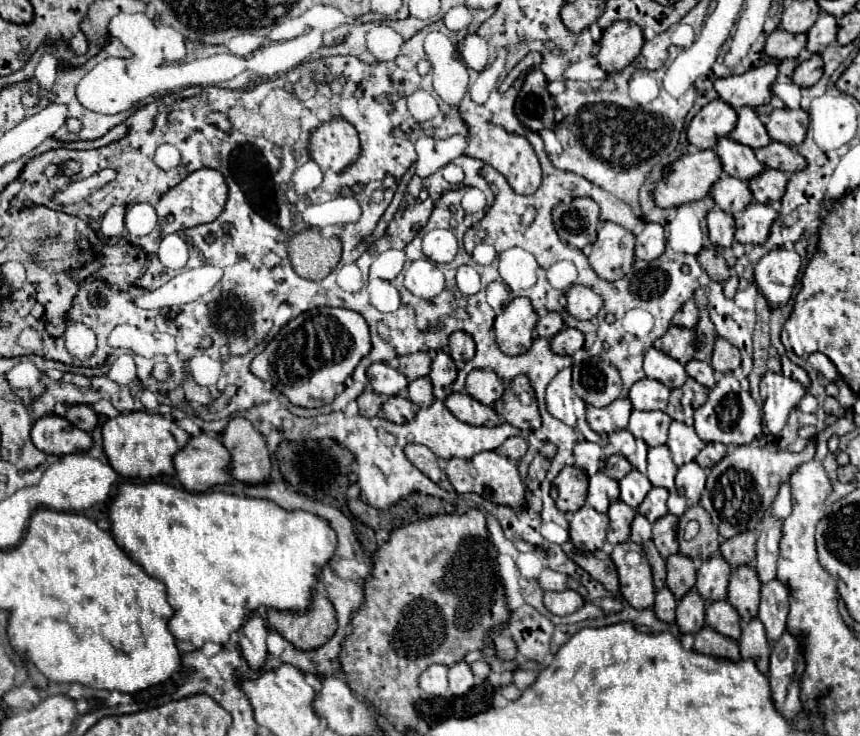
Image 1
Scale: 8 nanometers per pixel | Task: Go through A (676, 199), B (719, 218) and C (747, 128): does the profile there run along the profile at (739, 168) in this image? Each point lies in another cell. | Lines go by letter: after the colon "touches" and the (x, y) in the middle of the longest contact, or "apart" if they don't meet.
A: touches (718, 159)
B: apart
C: touches (740, 143)

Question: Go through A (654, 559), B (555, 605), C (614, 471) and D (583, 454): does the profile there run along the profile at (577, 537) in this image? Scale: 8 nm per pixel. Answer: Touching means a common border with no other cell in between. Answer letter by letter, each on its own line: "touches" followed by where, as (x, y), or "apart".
A: apart
B: apart
C: apart
D: apart

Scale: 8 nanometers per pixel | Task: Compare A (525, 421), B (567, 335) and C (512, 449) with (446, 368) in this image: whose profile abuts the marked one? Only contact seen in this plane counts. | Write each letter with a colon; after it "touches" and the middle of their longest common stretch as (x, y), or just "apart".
A: apart
B: apart
C: apart

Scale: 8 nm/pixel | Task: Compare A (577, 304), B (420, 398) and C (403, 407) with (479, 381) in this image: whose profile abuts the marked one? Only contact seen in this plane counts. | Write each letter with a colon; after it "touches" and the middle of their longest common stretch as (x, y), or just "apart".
A: apart
B: apart
C: apart

